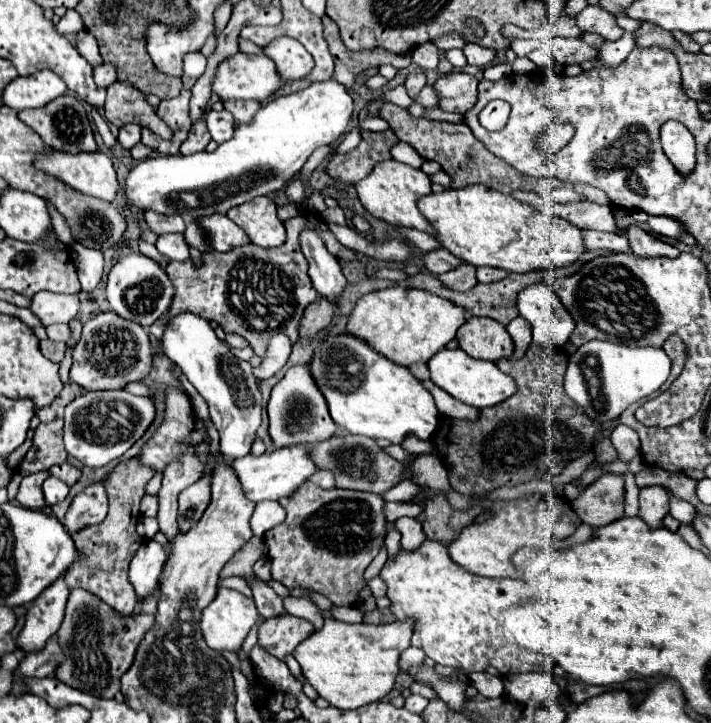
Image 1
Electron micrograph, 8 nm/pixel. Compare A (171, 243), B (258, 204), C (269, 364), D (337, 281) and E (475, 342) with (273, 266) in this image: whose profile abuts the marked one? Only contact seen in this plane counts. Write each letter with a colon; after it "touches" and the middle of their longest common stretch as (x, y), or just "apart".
A: touches (178, 260)
B: touches (272, 246)
C: touches (272, 336)
D: touches (306, 258)
E: apart

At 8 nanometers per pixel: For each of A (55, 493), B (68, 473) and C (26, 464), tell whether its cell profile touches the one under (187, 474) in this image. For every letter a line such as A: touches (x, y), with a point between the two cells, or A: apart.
A: apart
B: apart
C: apart

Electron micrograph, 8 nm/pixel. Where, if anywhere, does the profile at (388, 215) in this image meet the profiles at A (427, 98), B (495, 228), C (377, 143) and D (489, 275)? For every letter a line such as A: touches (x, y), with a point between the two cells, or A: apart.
A: apart
B: touches (422, 214)
C: touches (371, 169)
D: apart

